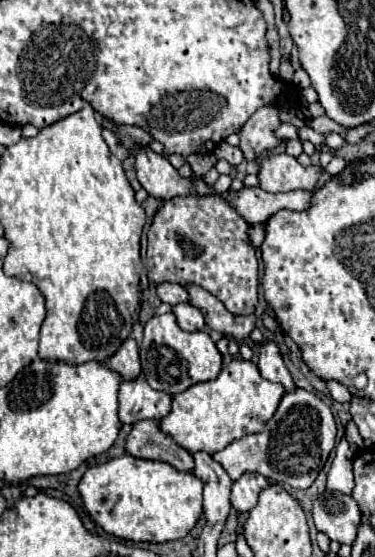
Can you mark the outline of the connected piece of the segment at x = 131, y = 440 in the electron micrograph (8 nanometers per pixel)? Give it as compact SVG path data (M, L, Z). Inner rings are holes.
M140 420L132 426L132 432L126 440L126 452L144 460L168 462L180 472L194 472L192 456L184 448L180 448L170 436L166 436L154 420Z

